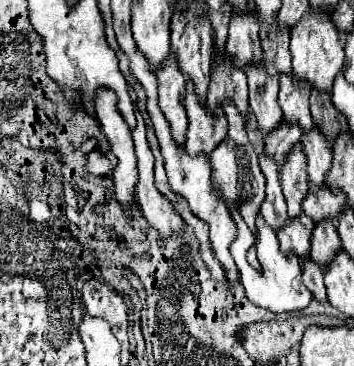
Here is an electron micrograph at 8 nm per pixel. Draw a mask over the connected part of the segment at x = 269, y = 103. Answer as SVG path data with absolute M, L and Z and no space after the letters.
M244 67L248 75L250 107L256 113L258 125L264 133L272 131L282 121L282 109L278 107L278 77L266 73L266 67Z

